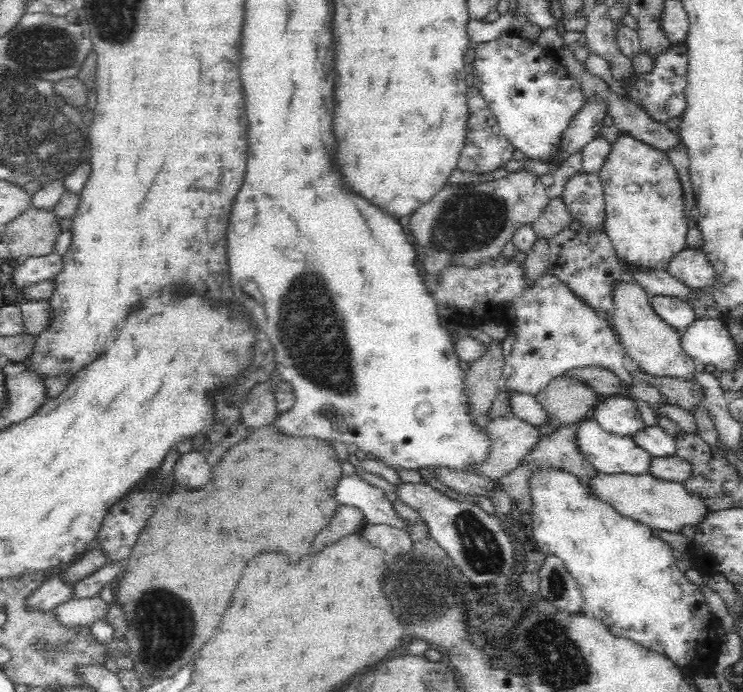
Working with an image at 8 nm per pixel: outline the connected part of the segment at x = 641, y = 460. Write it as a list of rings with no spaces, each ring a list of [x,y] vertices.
[[[593,420],[580,423],[577,432],[577,443],[581,453],[594,468],[604,474],[632,474],[648,473],[651,454],[634,442],[633,437],[618,436],[606,432]]]

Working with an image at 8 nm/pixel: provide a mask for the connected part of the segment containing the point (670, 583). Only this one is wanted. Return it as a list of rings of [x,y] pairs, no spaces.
[[[539,464],[538,466],[530,466],[528,491],[530,491],[530,500],[532,501],[532,506],[530,506],[529,511],[532,514],[533,522],[532,546],[546,555],[552,555],[562,560],[569,574],[577,584],[581,586],[587,613],[604,623],[610,633],[618,638],[633,640],[646,647],[648,650],[663,654],[676,664],[676,666],[688,666],[688,664],[692,664],[694,658],[696,658],[696,650],[698,650],[700,642],[708,642],[708,640],[710,640],[709,636],[717,634],[717,622],[710,611],[710,607],[706,602],[706,597],[704,597],[701,587],[684,577],[684,573],[676,566],[677,553],[670,545],[658,538],[658,536],[654,536],[654,531],[652,531],[652,528],[649,526],[638,523],[632,518],[620,514],[617,510],[614,510],[613,506],[610,506],[607,502],[598,498],[593,493],[588,483],[582,481],[577,475],[572,474],[570,471],[560,470],[557,466],[539,466]]]

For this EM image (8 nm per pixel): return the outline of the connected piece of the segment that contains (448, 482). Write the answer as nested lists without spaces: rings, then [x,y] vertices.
[[[448,468],[434,469],[433,472],[442,484],[454,488],[460,494],[470,494],[470,496],[490,496],[498,484],[498,479],[476,472]]]

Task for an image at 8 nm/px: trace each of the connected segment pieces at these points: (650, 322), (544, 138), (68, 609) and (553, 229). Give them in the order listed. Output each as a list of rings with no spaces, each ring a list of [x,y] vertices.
[[[625,279],[614,286],[614,307],[611,313],[611,326],[619,336],[620,344],[632,360],[638,363],[640,369],[649,376],[670,377],[695,381],[698,368],[696,361],[684,353],[681,333],[673,326],[664,323],[654,312],[647,293],[638,283]]]
[[[504,32],[496,40],[477,46],[470,84],[482,93],[497,120],[502,136],[505,136],[516,150],[524,152],[527,160],[550,163],[556,170],[567,160],[563,158],[562,133],[568,128],[571,118],[582,108],[585,96],[582,85],[561,66],[555,53],[542,48],[536,40],[524,38],[519,33]]]
[[[100,595],[92,598],[72,599],[55,608],[57,619],[64,626],[91,627],[95,620],[105,618],[111,604],[100,599]]]
[[[559,196],[548,201],[542,214],[531,224],[537,238],[550,238],[570,226],[573,216],[569,213],[564,199]]]

